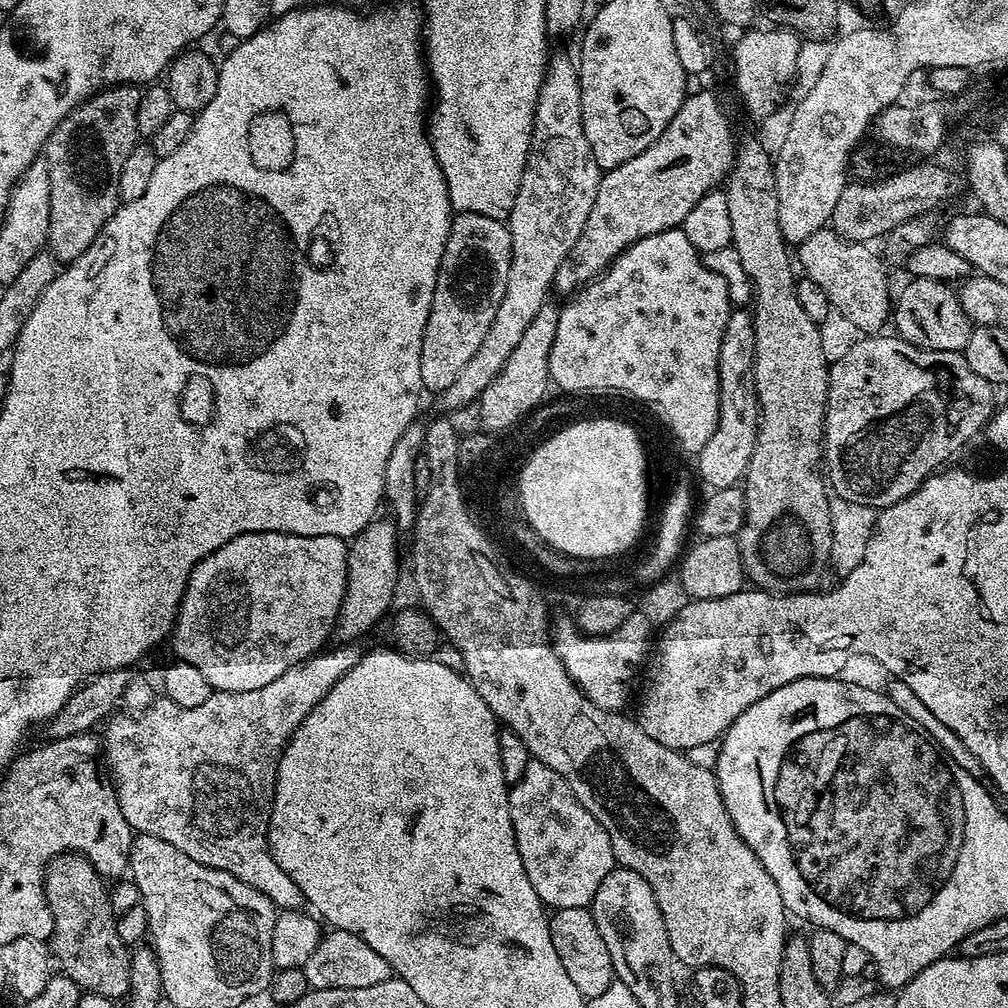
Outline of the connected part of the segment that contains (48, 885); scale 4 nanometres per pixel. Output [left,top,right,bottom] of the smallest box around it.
[44,853,132,1002]

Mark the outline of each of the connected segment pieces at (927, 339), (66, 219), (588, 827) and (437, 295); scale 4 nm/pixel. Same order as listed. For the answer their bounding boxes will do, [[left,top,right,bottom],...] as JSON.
[[894,276,973,353],[42,84,141,266],[508,759,616,910],[422,212,512,392]]

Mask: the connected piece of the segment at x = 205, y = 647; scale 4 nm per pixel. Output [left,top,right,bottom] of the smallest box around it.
[170,532,349,692]

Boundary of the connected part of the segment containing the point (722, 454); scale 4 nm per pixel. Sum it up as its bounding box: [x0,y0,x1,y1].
[695,310,760,490]

